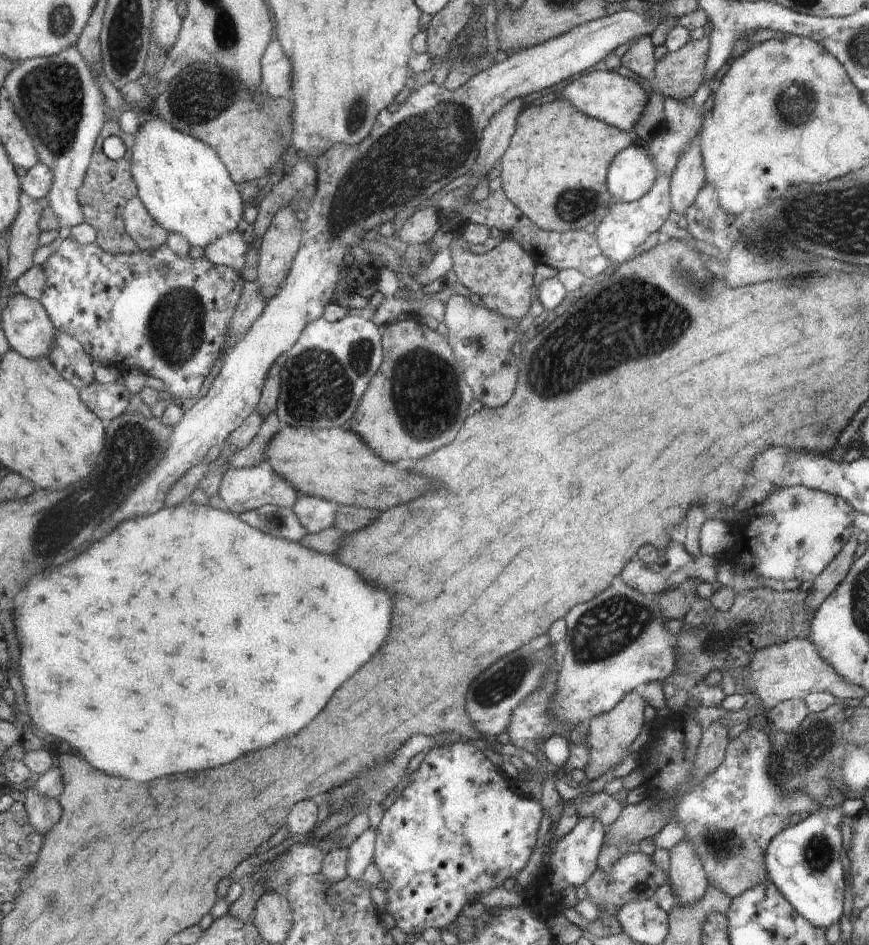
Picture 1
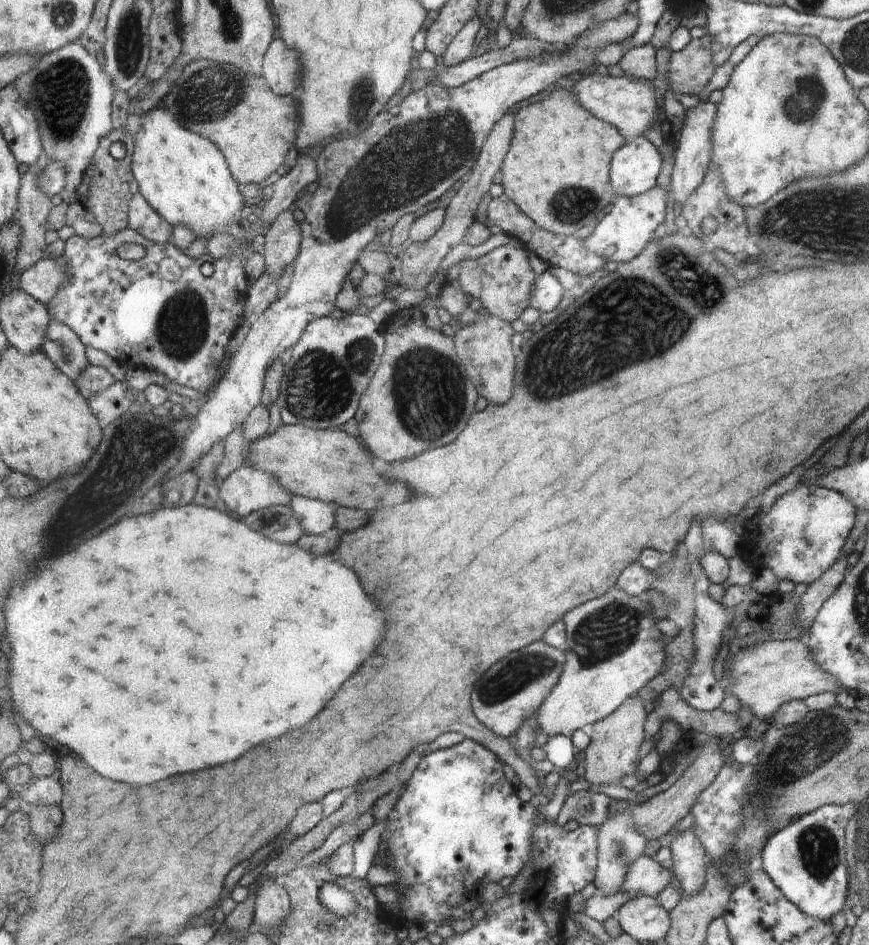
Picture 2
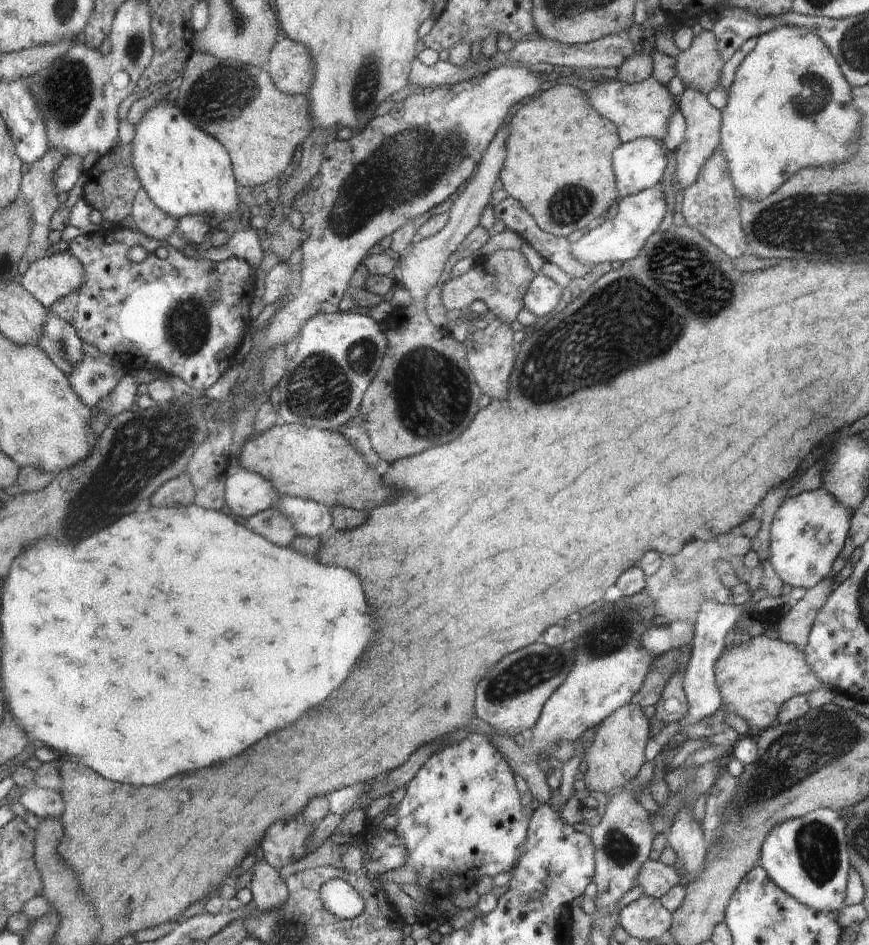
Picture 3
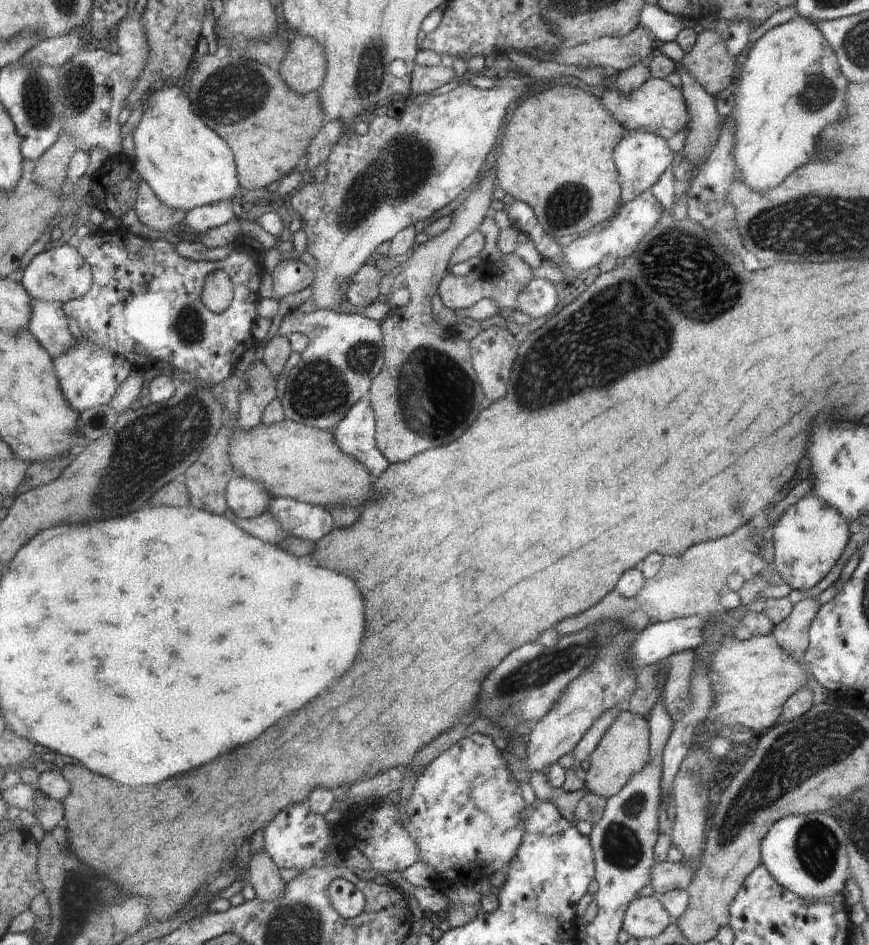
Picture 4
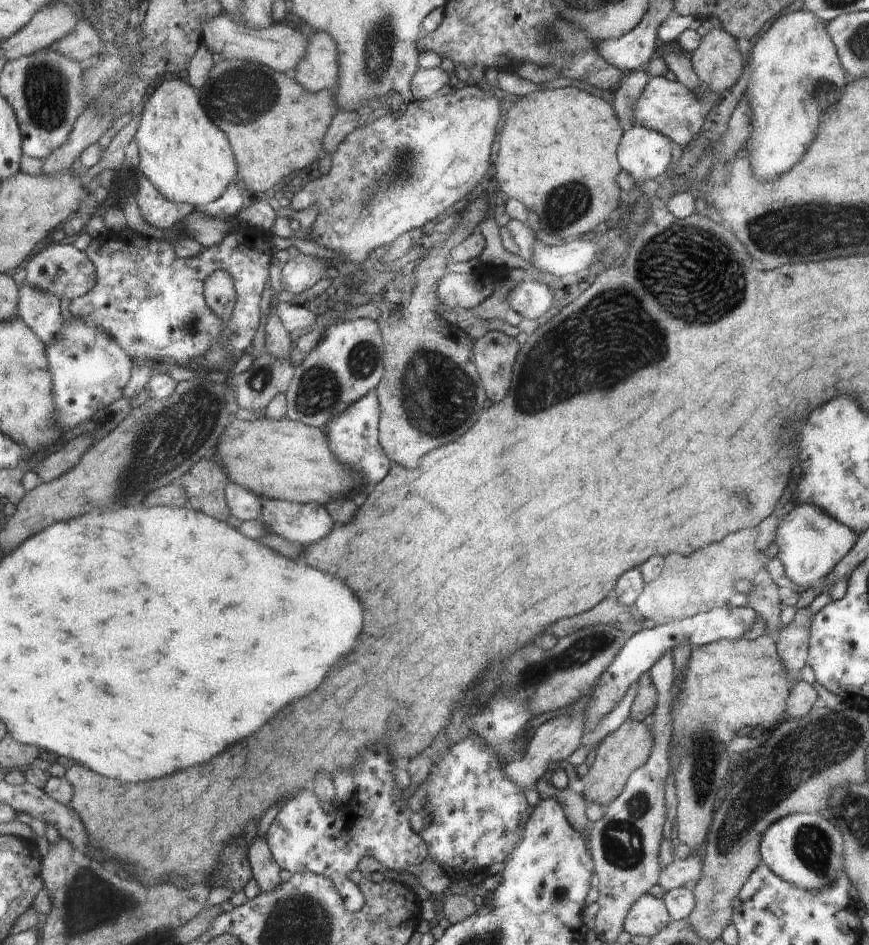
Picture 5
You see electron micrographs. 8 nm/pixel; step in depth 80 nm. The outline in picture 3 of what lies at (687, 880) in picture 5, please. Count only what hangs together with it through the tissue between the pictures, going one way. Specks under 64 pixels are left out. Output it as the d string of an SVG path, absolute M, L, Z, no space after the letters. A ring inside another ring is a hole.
M648 859L638 875L637 885L642 886L644 894L661 899L676 885L684 884L685 880L676 866L669 866L662 861Z

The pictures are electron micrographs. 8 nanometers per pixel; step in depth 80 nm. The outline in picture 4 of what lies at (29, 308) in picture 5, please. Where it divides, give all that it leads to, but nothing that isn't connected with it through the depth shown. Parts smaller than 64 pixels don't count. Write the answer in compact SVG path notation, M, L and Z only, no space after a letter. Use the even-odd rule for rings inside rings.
M33 300L34 317L30 330L56 358L65 353L78 340L72 334L65 306L58 301Z

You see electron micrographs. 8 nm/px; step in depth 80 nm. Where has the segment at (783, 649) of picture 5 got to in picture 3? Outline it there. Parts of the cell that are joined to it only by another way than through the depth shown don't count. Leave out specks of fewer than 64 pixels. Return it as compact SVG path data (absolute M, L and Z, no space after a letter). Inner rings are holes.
M836 576L822 579L816 586L808 589L804 596L792 602L792 607L780 618L777 637L804 649L807 645L810 629L816 620L818 611L824 606Z

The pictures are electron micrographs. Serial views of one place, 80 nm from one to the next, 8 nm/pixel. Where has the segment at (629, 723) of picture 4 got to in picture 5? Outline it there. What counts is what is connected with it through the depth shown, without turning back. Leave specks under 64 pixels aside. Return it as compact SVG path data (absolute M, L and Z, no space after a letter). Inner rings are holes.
M630 717L616 732L606 735L595 747L596 758L592 766L589 767L588 774L584 778L585 790L582 793L586 802L596 803L601 807L606 807L620 796L626 788L630 776L641 766L650 760L650 748L655 746L655 739L650 736L648 727L644 722L635 721Z

